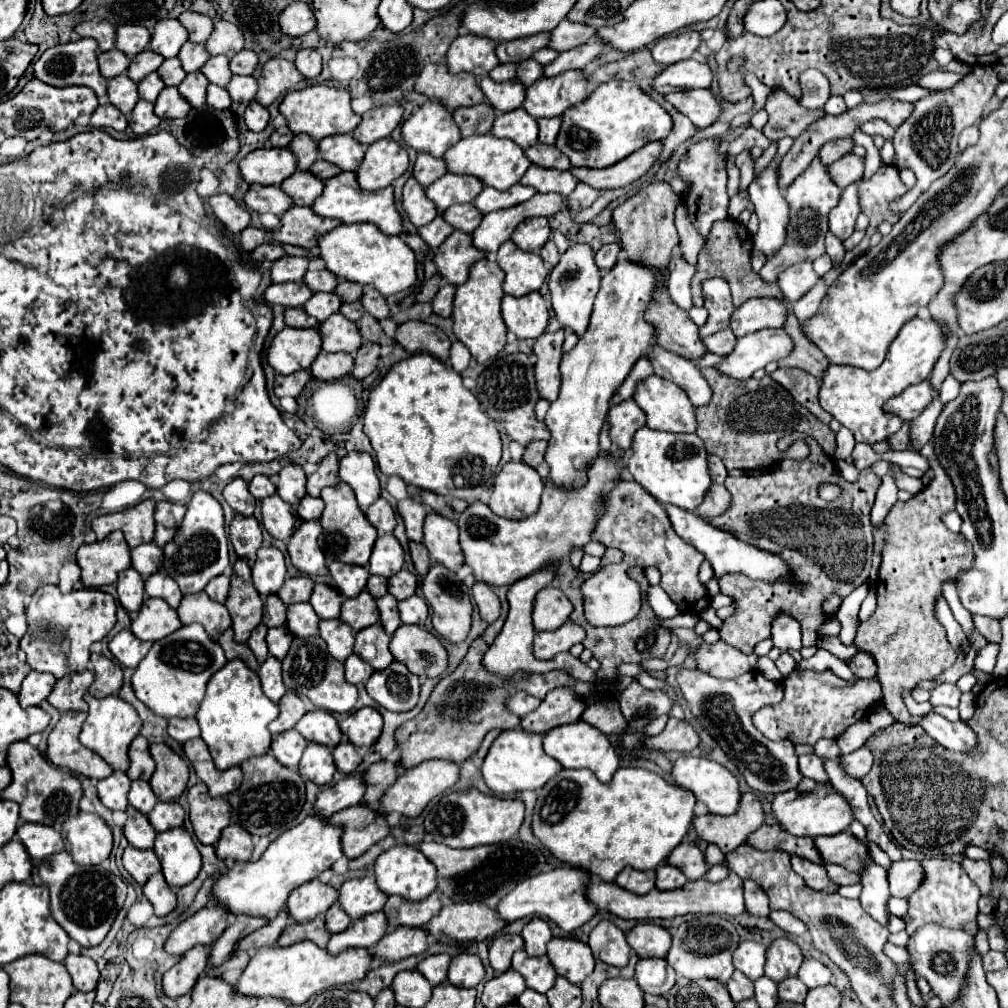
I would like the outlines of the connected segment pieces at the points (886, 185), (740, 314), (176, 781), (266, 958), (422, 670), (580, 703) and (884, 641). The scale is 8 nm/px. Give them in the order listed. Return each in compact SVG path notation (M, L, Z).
M882 165L870 181L860 183L860 207L862 213L870 219L870 227L866 229L864 239L852 251L846 251L842 267L848 267L856 257L860 257L866 251L868 239L878 231L878 225L884 219L892 225L900 219L898 211L890 211L890 201L896 201L906 193L908 187L900 181L898 169L894 165Z
M774 297L748 299L740 309L734 309L732 331L742 337L768 327L784 327L788 319L788 307Z
M164 743L150 745L150 753L156 761L156 771L150 779L154 795L160 801L176 801L188 783L188 763Z
M300 941L292 947L260 947L244 969L240 981L236 983L236 991L242 995L256 997L280 997L288 999L294 1005L300 1005L306 1003L318 991L364 979L372 967L372 961L374 955L368 949L354 947L332 955L312 941Z
M400 625L390 641L396 661L420 677L438 677L446 671L446 649L440 639L418 625Z
M556 687L546 695L536 711L522 717L520 727L532 733L548 733L558 725L580 721L584 711L586 703L580 695L576 695L570 687Z
M938 461L932 465L932 471L934 481L930 481L930 485L922 489L922 493L914 495L904 505L896 503L886 519L888 543L886 543L886 549L882 551L882 565L880 565L880 575L878 575L880 581L876 583L878 607L874 615L870 617L870 621L860 623L856 639L854 639L854 645L860 651L874 655L876 665L878 665L876 679L880 681L882 691L884 691L884 707L890 711L894 721L904 723L904 725L912 723L912 715L903 702L901 692L904 689L916 687L924 679L938 677L957 659L956 651L946 639L946 629L936 619L936 601L942 595L944 581L956 583L960 573L972 569L974 565L974 551L972 551L970 541L962 533L952 533L942 521L944 513L950 513L956 509L956 491L954 491L952 479L948 477L948 473Z

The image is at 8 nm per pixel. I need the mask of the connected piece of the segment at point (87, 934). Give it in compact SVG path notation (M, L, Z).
M60 851L34 865L32 883L48 887L52 917L82 947L96 947L104 941L126 899L126 883L122 877L104 871L100 865L80 867L72 863L70 853L66 851Z

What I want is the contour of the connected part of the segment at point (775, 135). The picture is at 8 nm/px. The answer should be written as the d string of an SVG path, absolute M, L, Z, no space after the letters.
M776 89L768 95L766 101L766 111L770 115L766 127L762 129L762 133L771 141L778 141L782 137L796 137L804 131L804 127L808 127L808 123L812 119L822 117L822 109L804 109L798 105L798 101L794 97L790 97L788 93Z

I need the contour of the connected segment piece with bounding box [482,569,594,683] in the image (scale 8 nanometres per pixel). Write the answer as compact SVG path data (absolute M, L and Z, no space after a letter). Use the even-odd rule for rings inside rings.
M542 569L540 573L534 573L532 577L526 577L524 581L516 581L516 585L510 585L508 589L508 603L510 603L510 613L508 613L508 619L500 631L500 635L494 639L494 643L490 645L490 649L486 651L484 655L484 667L492 673L500 673L502 677L510 677L514 671L528 671L528 673L548 673L552 669L564 669L564 671L570 671L576 679L580 681L586 681L590 683L594 679L594 671L590 671L580 659L576 659L574 655L570 653L562 653L562 655L556 655L548 661L542 661L542 659L536 659L534 657L534 647L532 647L532 641L534 641L534 623L532 623L532 601L536 597L536 593L546 587L554 577L554 569Z

